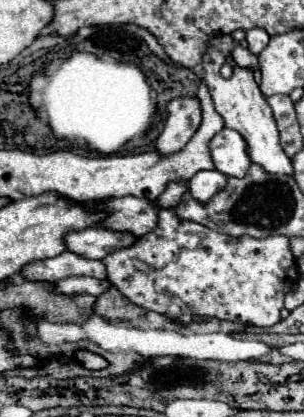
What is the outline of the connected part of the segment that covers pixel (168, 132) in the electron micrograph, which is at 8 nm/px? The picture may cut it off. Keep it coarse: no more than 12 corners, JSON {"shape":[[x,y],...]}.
{"shape":[[177,97],[157,151],[171,155],[187,145],[201,125],[201,101]]}

